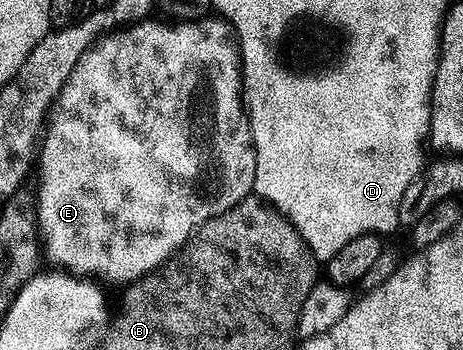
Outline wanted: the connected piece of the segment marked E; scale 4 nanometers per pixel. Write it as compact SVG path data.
M148 18L140 20L138 24L132 24L124 27L122 30L112 30L99 37L90 48L87 48L81 54L81 58L77 62L77 66L73 66L73 70L69 74L69 78L63 84L63 88L59 91L59 97L51 106L49 119L45 124L45 131L41 136L41 147L37 152L37 176L39 172L39 200L37 199L37 223L39 226L39 234L41 237L41 252L44 257L47 256L52 260L54 267L59 270L66 270L80 278L90 278L96 282L104 282L108 280L111 284L119 284L118 286L126 286L132 280L139 280L145 274L149 274L154 268L160 268L164 262L174 256L188 240L194 237L197 229L204 224L209 218L213 218L217 214L225 214L225 210L229 210L233 206L237 206L237 202L241 202L246 196L252 195L255 186L255 171L257 170L257 158L255 157L255 147L253 146L253 134L251 133L251 118L247 115L245 107L245 81L243 79L243 69L241 67L240 44L232 25L223 18L204 18L202 20L188 20L186 22L171 22L175 24L166 24L163 20L155 20L156 18Z

